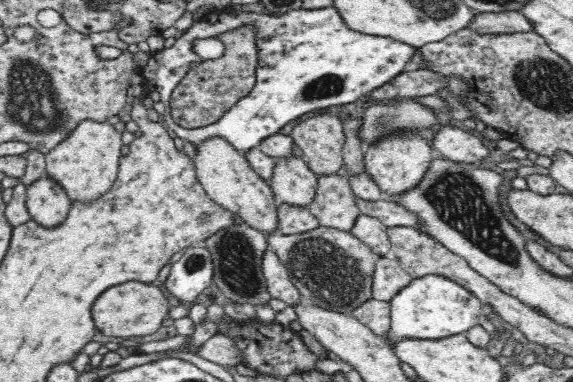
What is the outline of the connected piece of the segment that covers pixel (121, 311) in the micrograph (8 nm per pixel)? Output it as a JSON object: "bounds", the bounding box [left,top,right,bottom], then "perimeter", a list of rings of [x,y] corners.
{"bounds":[93,280,170,339],"perimeter":[[[133,280],[105,290],[101,298],[97,298],[97,302],[93,304],[93,318],[97,330],[103,335],[139,339],[161,328],[165,318],[168,318],[170,306],[169,300],[157,285]]]}

